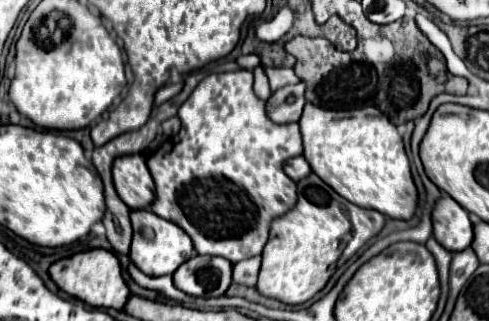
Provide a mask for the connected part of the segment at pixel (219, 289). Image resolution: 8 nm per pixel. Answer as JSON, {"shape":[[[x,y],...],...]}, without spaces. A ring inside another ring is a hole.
{"shape":[[[194,255],[174,273],[174,285],[194,297],[222,297],[232,283],[232,263],[222,257]]]}

